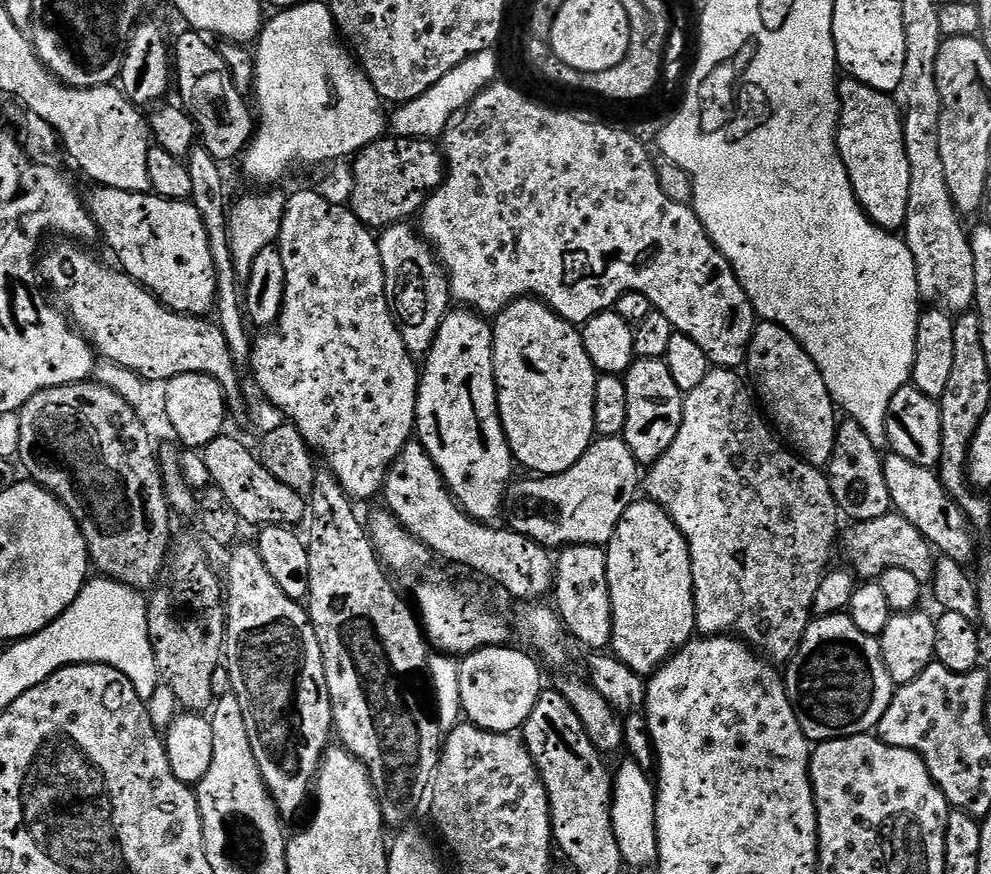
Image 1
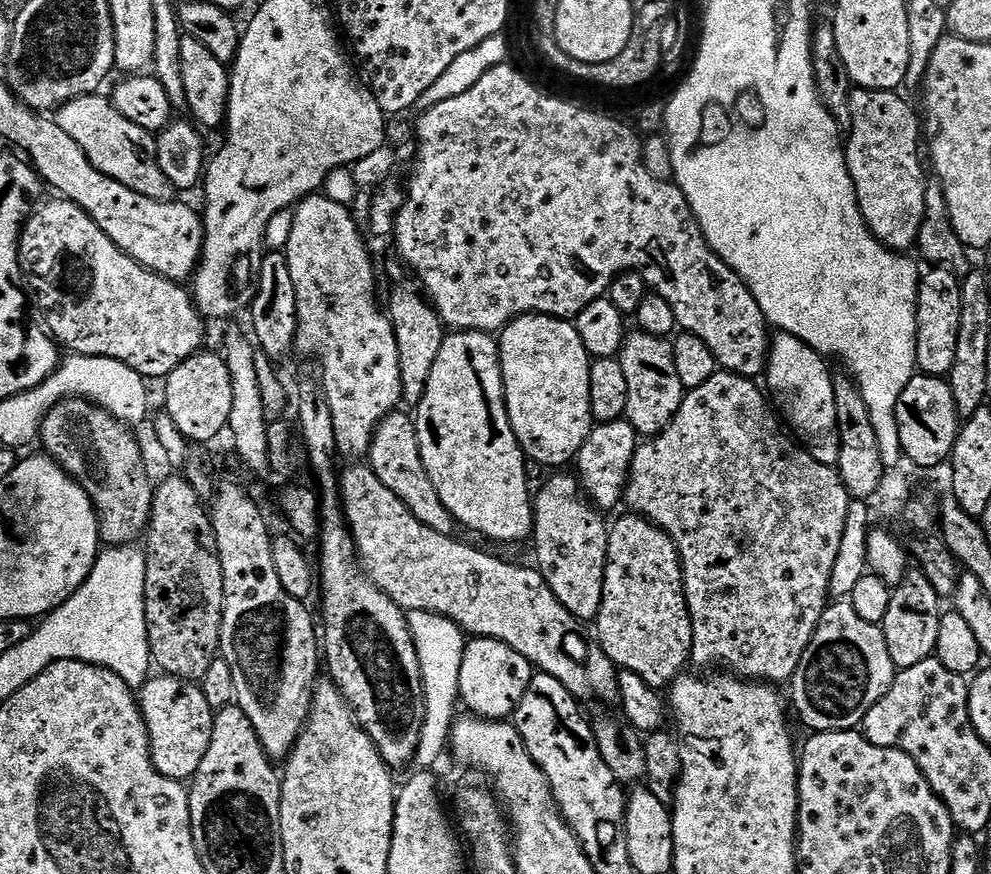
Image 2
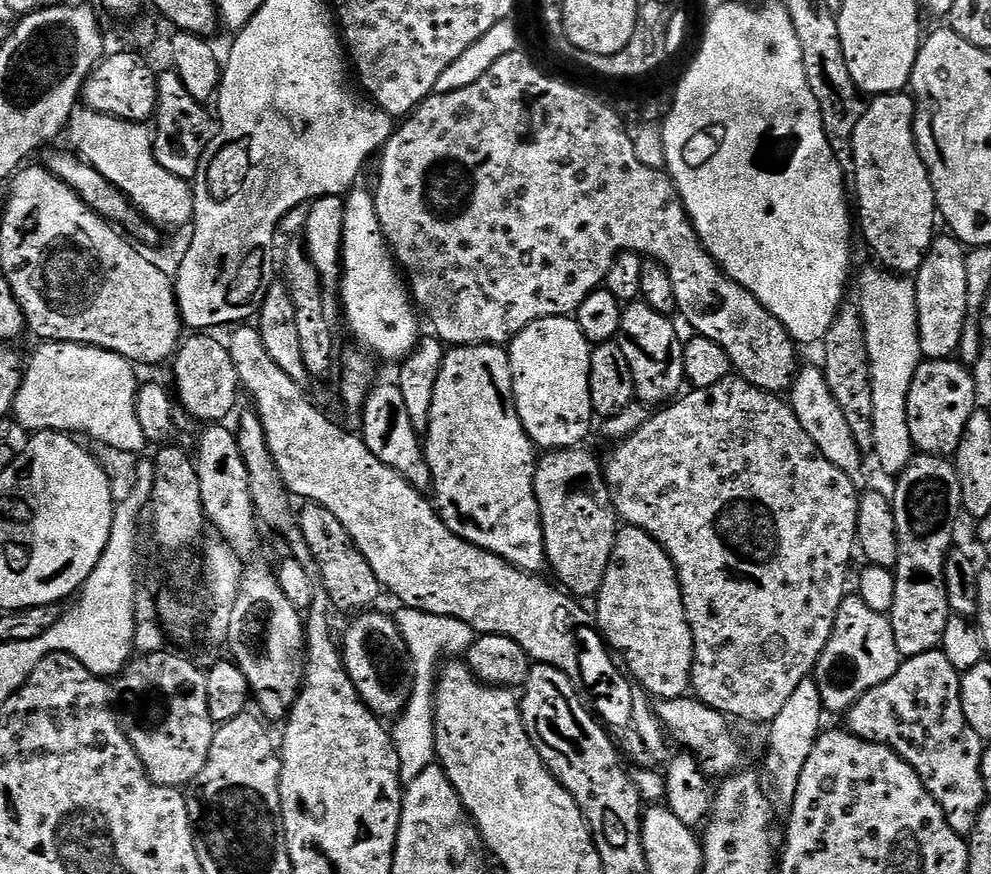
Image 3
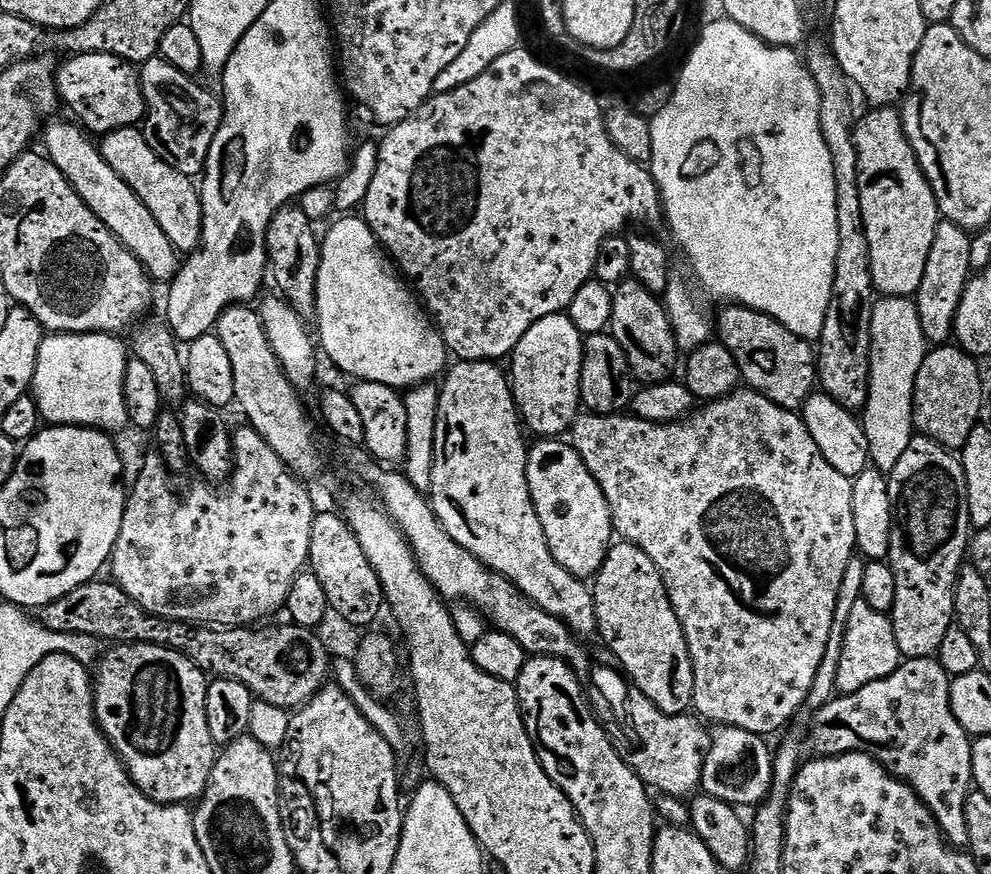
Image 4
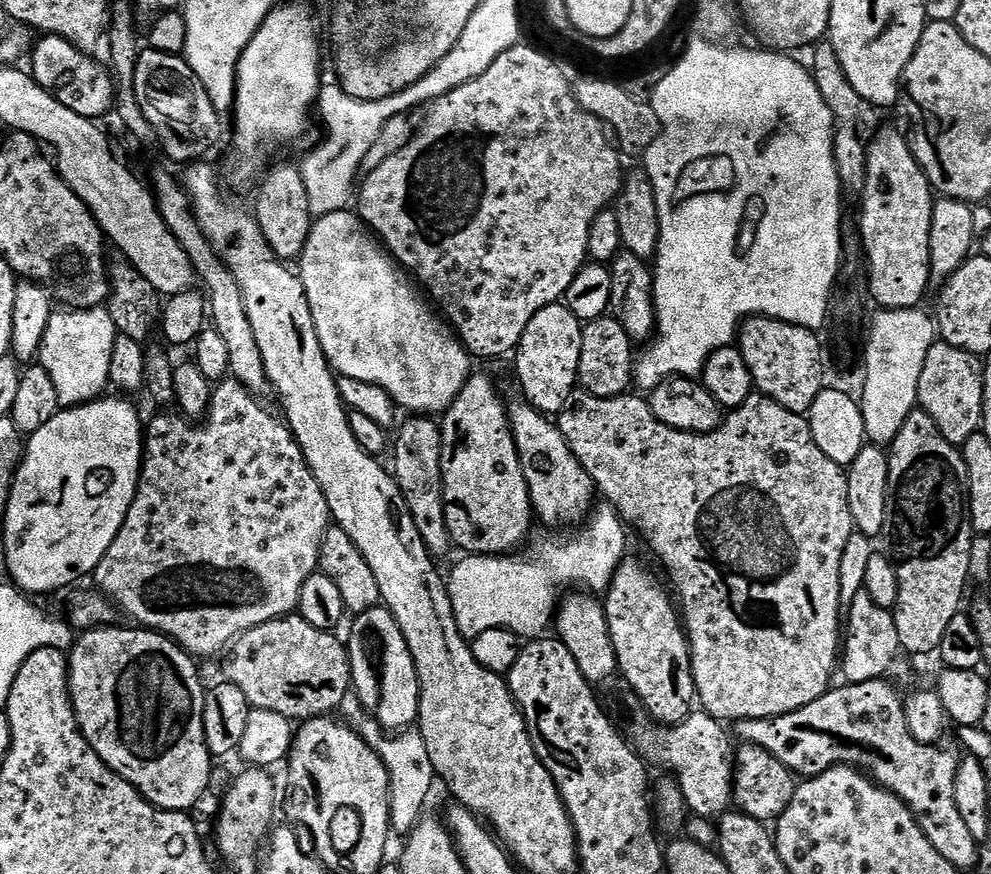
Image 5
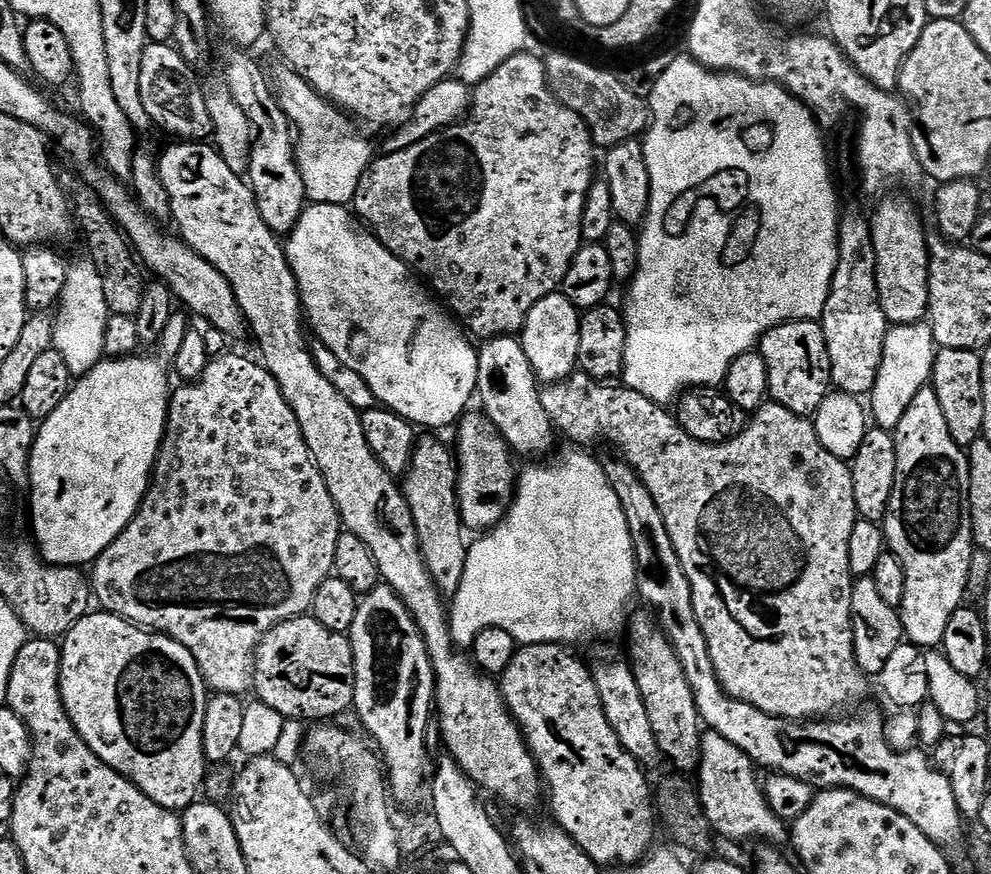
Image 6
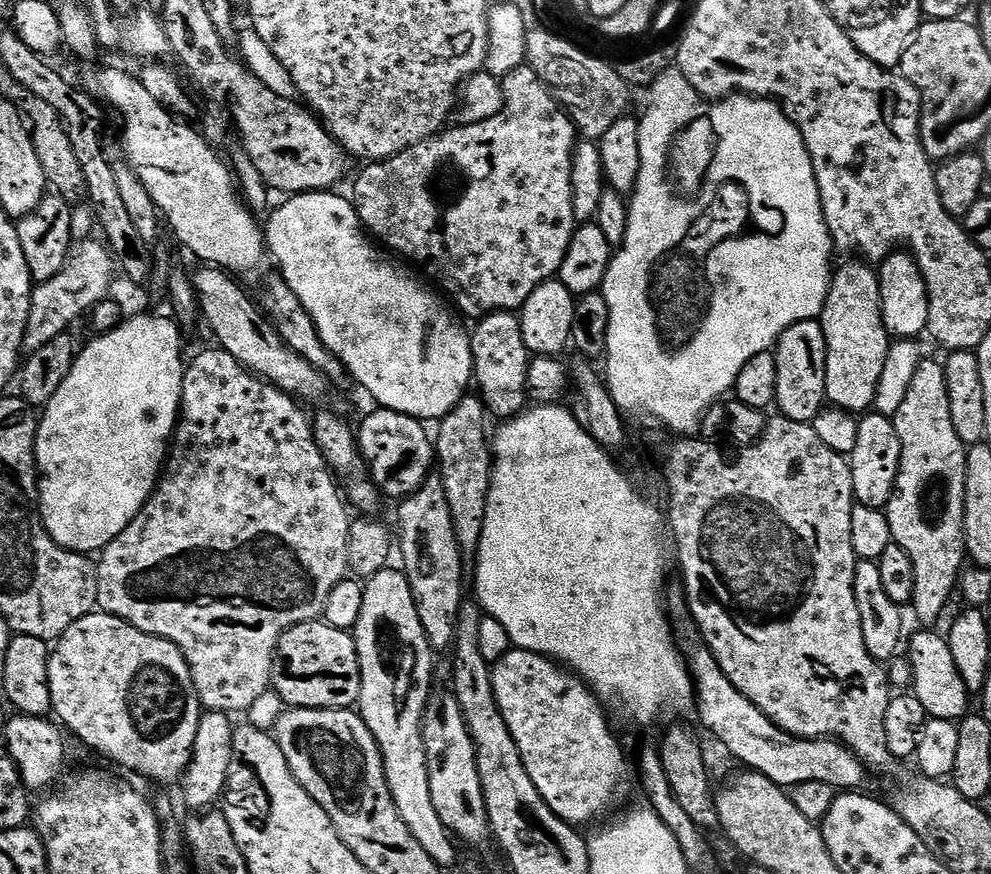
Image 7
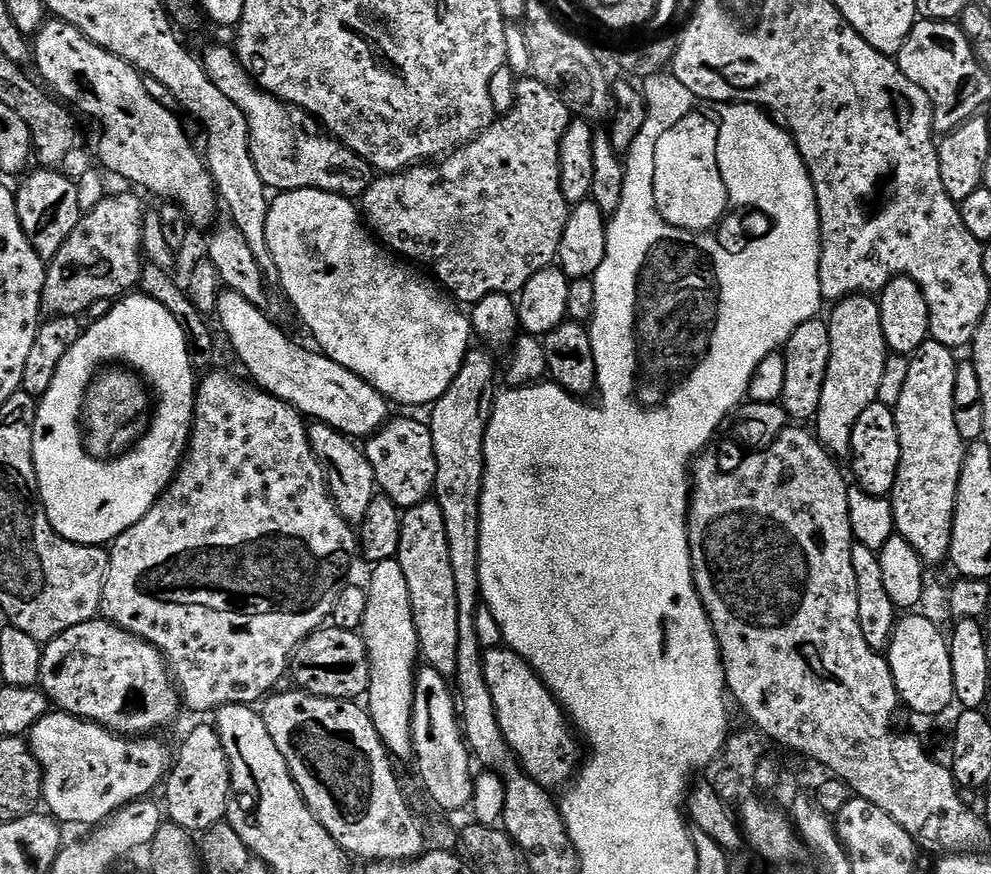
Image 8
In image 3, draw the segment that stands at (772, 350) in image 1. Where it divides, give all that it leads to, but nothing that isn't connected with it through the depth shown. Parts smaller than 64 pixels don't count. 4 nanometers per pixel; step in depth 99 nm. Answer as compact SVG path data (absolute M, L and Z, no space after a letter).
M819 367L804 368L797 371L790 389L790 407L792 413L802 424L802 430L810 436L814 446L829 460L838 470L849 474L856 474L860 468L860 450L858 442L846 426L846 420L842 418L842 412L838 410L838 402L834 402L834 394L830 394L830 388L826 386L823 371Z

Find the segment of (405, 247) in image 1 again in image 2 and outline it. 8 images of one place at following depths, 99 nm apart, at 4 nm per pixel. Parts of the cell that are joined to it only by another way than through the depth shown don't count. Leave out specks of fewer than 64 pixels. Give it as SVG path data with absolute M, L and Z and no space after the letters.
M400 262L395 263L388 268L388 276L396 285L392 288L392 297L389 298L388 304L386 300L386 311L392 321L394 338L398 342L398 358L404 391L403 403L415 406L419 404L422 394L426 394L426 382L430 382L430 370L434 370L438 350L442 350L446 328L441 324L439 314L426 299L425 293L418 290L417 281L412 278L404 280L405 265Z

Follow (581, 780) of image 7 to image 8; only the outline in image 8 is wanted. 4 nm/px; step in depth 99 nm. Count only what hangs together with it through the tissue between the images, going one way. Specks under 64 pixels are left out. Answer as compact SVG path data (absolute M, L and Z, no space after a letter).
M507 646L484 652L484 677L486 686L490 686L490 698L494 698L498 726L519 767L529 778L549 790L556 790L559 784L567 785L581 763L581 745L552 691L540 681L535 670Z

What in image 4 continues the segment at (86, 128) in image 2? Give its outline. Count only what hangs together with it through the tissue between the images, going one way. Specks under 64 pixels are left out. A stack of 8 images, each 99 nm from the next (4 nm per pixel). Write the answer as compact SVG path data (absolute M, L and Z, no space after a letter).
M139 127L119 128L107 133L99 141L98 147L104 161L130 186L130 190L144 203L146 210L154 216L154 222L162 228L162 234L170 238L177 253L187 254L200 244L200 226L202 224L202 208L200 193L193 177L174 170L174 166L166 166L154 150L146 142L143 131Z

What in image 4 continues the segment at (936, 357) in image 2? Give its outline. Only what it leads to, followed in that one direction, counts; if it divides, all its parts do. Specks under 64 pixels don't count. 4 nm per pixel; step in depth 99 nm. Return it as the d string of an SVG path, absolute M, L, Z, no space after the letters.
M941 219L938 230L934 230L934 246L930 246L930 258L926 258L926 274L922 274L922 286L918 286L914 297L918 322L922 322L922 334L929 345L944 346L953 339L954 318L973 271L970 266L972 239L962 226L946 219Z

